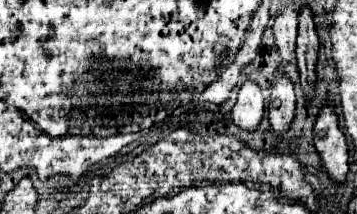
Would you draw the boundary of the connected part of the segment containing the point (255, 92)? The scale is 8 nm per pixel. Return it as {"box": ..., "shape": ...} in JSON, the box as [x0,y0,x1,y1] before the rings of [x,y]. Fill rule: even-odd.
{"box":[231,80,265,130],"shape":[[[247,80],[241,88],[239,88],[239,96],[237,96],[237,102],[231,110],[231,116],[233,116],[233,122],[243,128],[243,130],[257,130],[257,126],[261,124],[263,120],[263,112],[265,112],[265,104],[263,104],[263,94],[261,94],[261,88]]]}

